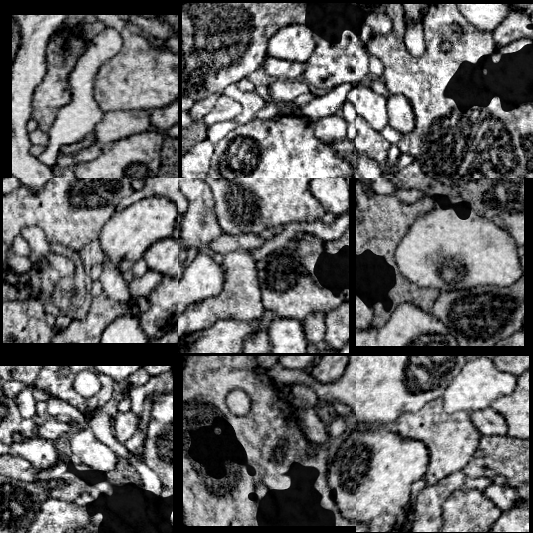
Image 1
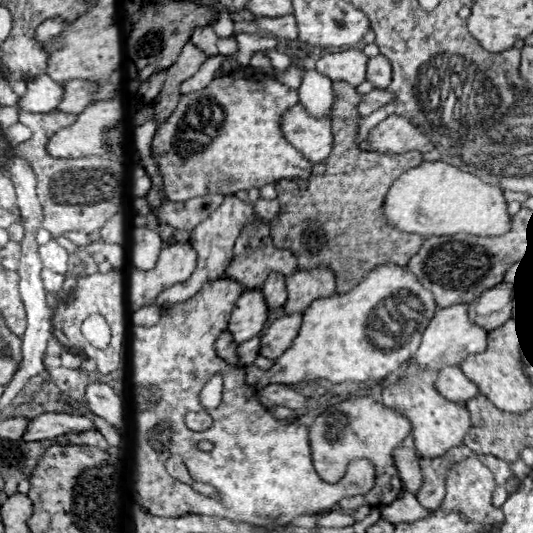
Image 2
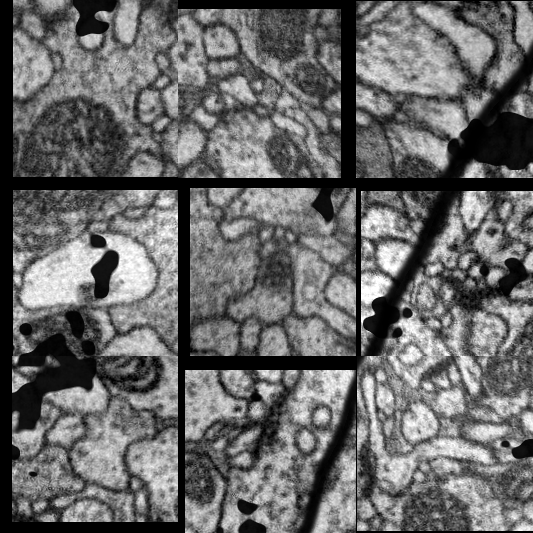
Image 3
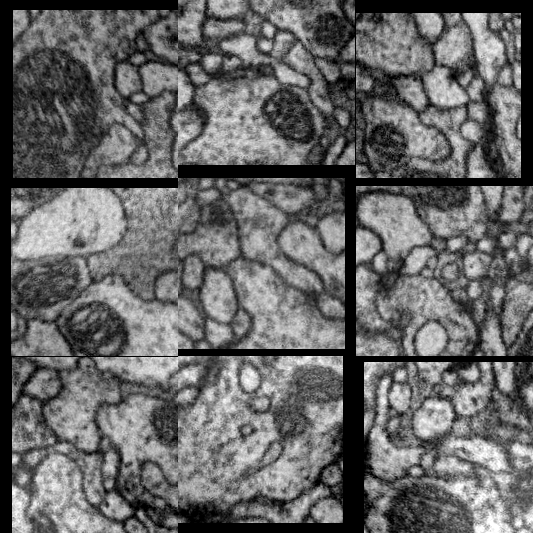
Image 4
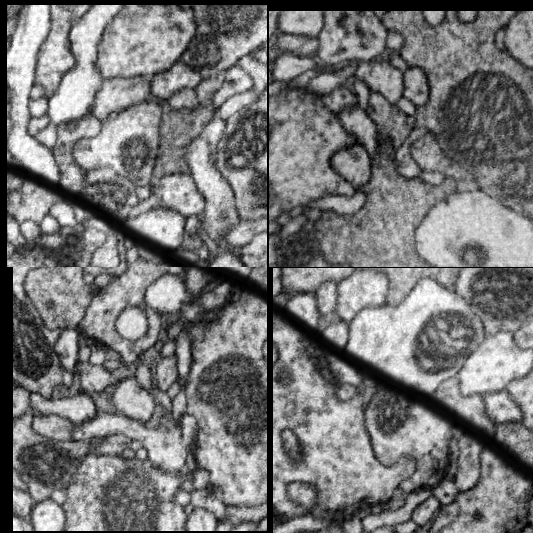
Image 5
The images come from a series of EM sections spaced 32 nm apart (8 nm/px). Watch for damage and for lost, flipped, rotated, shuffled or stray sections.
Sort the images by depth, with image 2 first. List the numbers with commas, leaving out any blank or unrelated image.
2, 4, 3, 5, 1

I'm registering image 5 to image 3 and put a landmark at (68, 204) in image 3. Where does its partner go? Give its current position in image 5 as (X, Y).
(489, 159)

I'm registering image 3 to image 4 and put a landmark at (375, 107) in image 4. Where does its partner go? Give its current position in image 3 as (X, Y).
(403, 136)

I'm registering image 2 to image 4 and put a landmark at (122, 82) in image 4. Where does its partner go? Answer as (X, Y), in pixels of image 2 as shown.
(386, 74)

